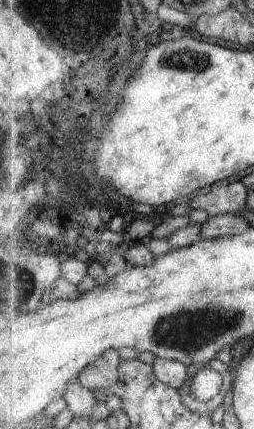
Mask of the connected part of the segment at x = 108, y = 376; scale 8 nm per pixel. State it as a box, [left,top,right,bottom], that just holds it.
[78,349,121,392]

